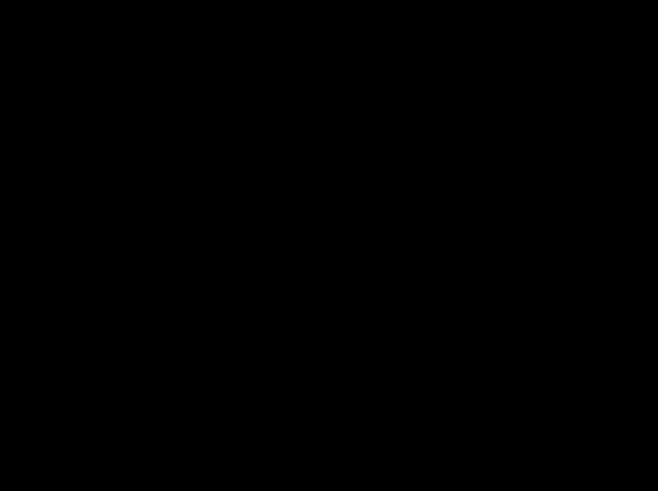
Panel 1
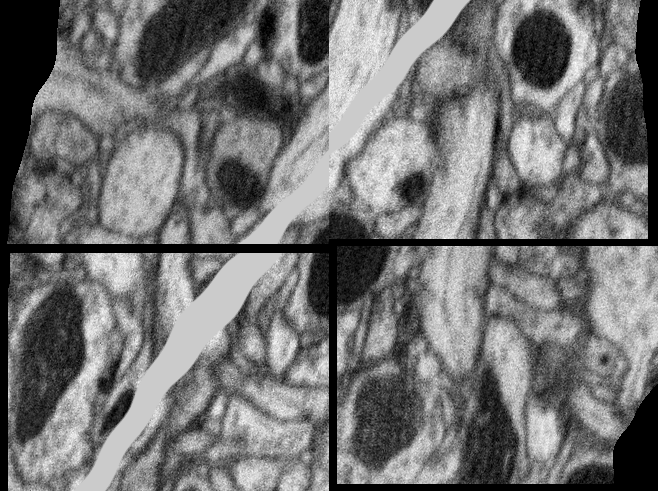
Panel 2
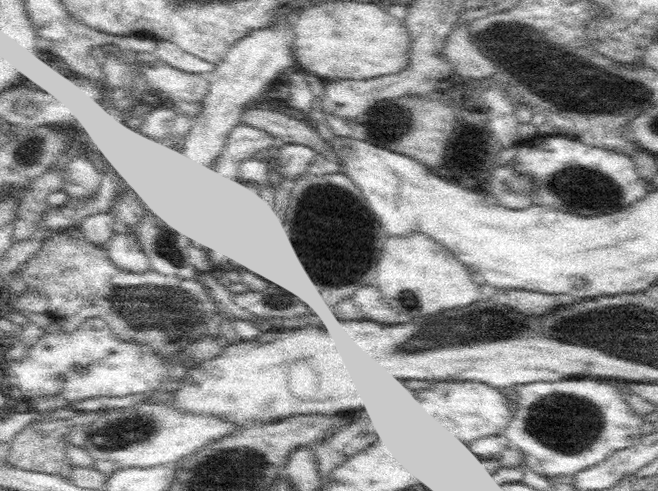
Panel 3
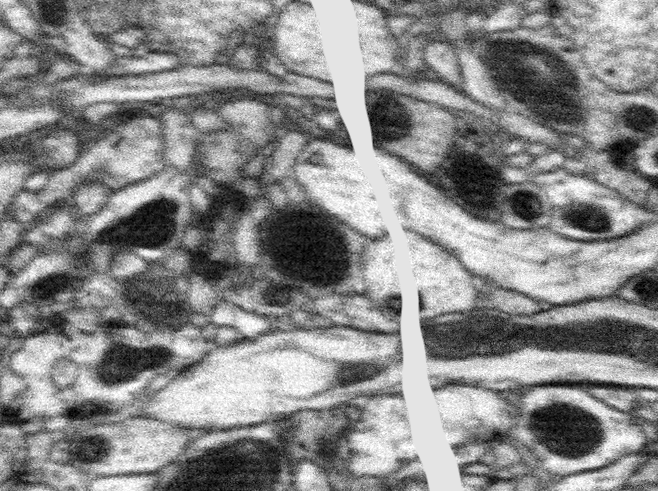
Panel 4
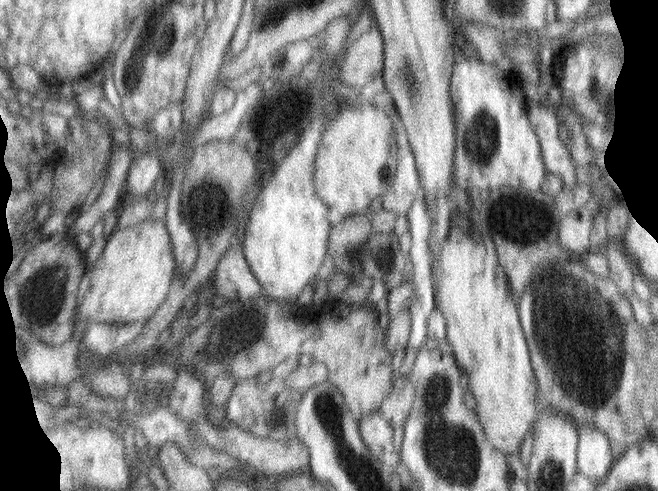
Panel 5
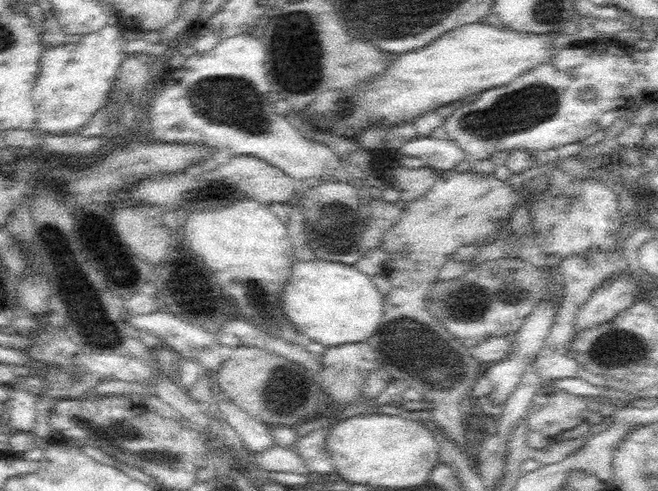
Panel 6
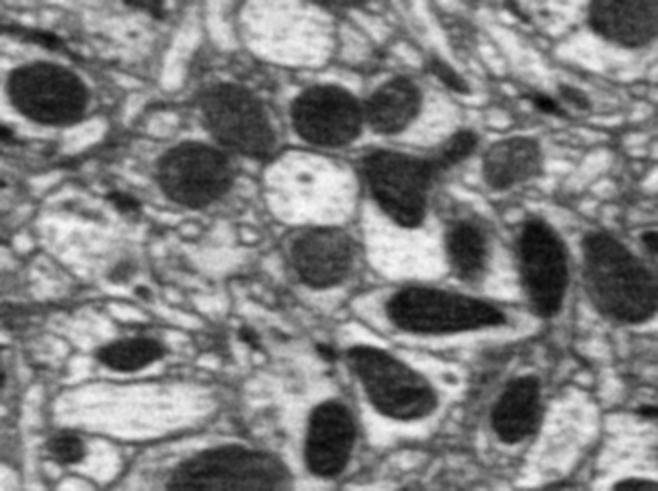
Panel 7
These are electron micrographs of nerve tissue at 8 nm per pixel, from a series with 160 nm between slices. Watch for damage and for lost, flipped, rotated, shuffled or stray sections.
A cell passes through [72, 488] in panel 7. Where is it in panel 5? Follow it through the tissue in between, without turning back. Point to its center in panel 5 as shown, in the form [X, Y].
[595, 456]

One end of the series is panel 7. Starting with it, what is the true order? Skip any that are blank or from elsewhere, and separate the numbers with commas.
7, 6, 5, 4, 3, 2

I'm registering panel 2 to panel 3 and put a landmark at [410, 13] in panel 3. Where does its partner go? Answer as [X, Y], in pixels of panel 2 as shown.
[116, 133]

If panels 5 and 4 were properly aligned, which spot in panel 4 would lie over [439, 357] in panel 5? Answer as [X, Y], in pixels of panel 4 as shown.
[194, 347]

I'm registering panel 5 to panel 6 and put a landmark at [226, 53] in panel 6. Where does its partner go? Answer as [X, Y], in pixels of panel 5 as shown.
[521, 154]

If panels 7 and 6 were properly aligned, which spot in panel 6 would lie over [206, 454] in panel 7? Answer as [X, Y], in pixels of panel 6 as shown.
[424, 20]

